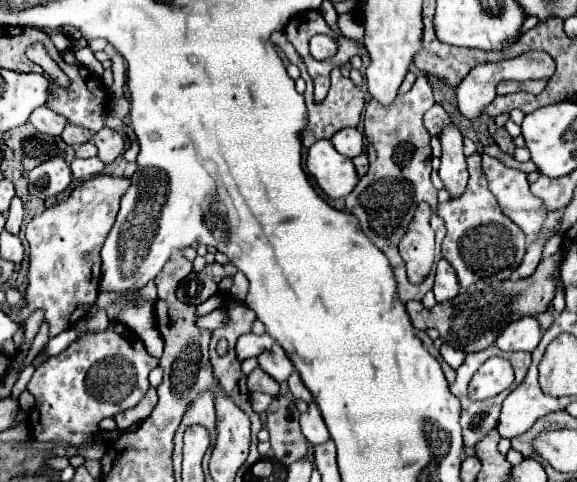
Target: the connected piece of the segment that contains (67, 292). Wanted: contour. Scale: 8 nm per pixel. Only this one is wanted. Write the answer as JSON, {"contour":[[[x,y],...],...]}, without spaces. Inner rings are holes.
{"contour":[[[95,176],[75,190],[71,190],[69,198],[63,200],[59,206],[47,208],[43,214],[35,216],[27,228],[25,238],[29,242],[29,284],[25,290],[25,304],[19,310],[19,324],[25,326],[25,320],[41,310],[45,314],[45,322],[49,324],[49,336],[57,336],[63,330],[69,330],[73,324],[77,324],[85,312],[87,306],[91,308],[99,296],[99,282],[101,282],[101,248],[105,236],[113,228],[115,216],[119,212],[119,200],[129,190],[131,182],[127,178],[113,178],[113,176]]]}

